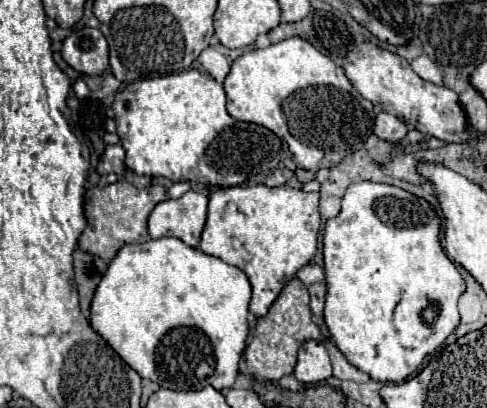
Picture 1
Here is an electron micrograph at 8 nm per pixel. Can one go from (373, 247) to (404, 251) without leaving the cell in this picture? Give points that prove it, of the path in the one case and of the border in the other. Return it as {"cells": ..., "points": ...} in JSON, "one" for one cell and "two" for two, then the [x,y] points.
{"cells":"one","points":[[389,240]]}

